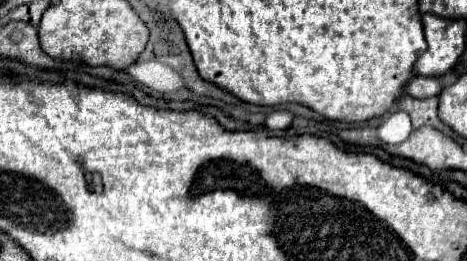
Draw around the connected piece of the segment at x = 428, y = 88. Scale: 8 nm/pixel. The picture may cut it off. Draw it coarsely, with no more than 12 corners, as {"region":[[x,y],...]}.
{"region":[[417,76],[407,88],[415,98],[439,96],[441,82],[433,76]]}

